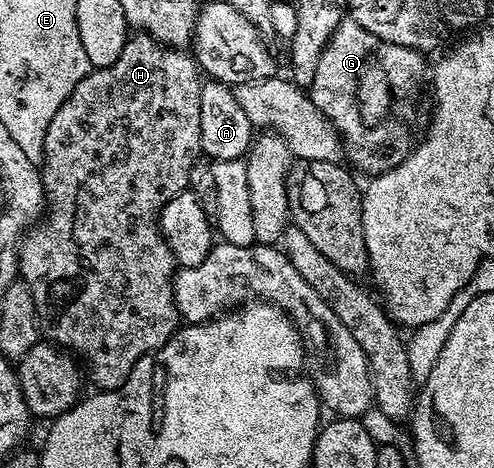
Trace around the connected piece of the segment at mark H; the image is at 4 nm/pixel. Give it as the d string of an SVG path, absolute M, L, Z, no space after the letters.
M136 32L129 37L125 47L122 48L122 54L114 64L110 64L109 67L94 68L80 81L78 88L70 92L62 108L54 112L54 120L50 120L50 128L46 128L44 161L40 170L40 183L44 185L46 209L39 221L29 226L20 239L18 274L32 289L36 313L39 321L46 324L47 337L55 345L79 356L82 362L84 357L83 365L86 367L87 381L89 378L96 385L93 387L97 391L117 390L130 376L140 357L143 354L151 354L153 350L169 342L181 325L182 317L176 307L176 301L172 298L172 280L178 269L178 263L172 257L170 248L164 243L164 238L160 234L160 213L175 194L189 189L190 168L202 154L198 120L198 115L202 112L201 85L202 71L197 66L195 57L187 49L163 46L162 43L155 42L150 35Z

